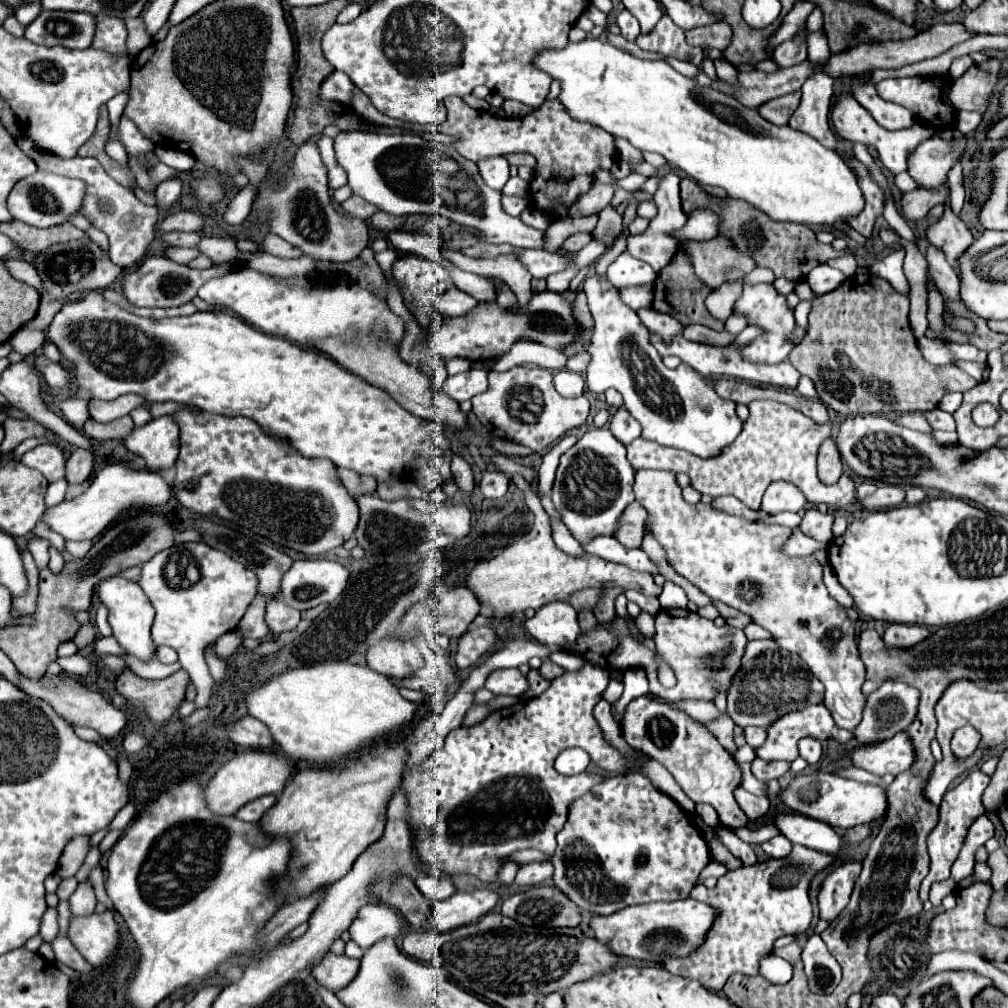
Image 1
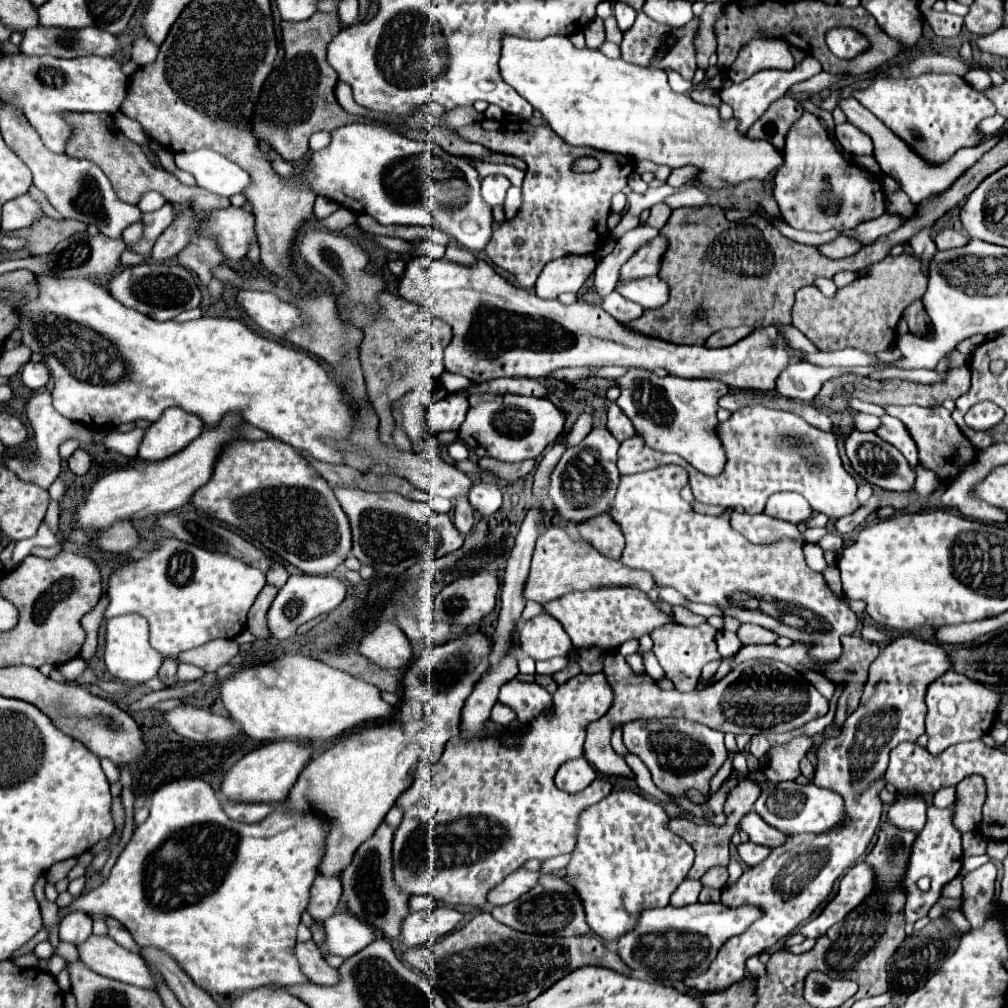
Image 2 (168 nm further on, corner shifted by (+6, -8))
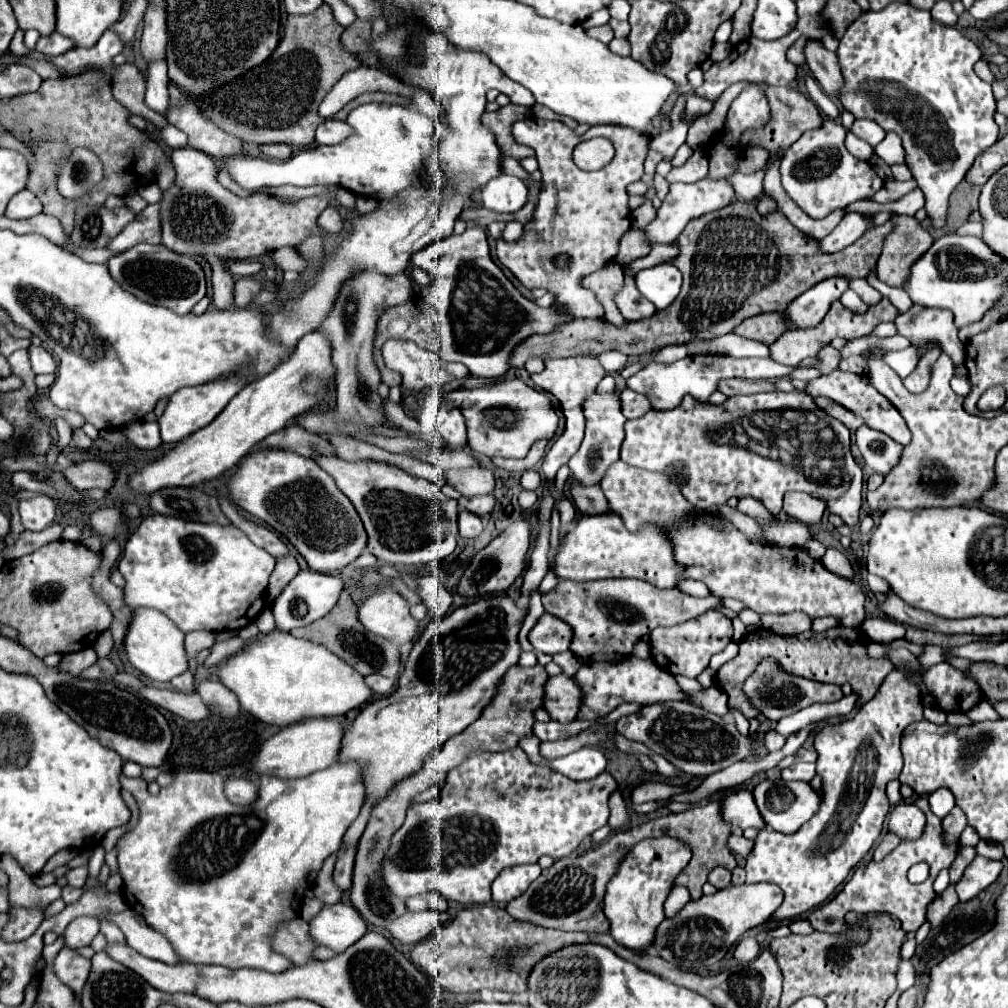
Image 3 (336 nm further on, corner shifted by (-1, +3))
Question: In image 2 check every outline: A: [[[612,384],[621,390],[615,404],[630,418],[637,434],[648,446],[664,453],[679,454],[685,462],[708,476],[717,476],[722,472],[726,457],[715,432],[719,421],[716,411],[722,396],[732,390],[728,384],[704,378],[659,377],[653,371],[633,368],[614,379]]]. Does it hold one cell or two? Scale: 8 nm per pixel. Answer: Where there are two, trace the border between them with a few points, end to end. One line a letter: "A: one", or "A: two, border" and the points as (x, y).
A: one

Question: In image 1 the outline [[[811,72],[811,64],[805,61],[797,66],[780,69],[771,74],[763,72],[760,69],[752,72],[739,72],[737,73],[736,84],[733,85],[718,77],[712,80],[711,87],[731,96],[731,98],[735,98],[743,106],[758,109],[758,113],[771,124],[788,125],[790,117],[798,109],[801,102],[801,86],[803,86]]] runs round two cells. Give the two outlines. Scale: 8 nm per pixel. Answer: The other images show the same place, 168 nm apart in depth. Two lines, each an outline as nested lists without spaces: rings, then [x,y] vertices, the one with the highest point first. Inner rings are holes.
[[[805,61],[771,74],[760,69],[739,72],[736,84],[733,85],[718,77],[712,80],[711,87],[735,98],[743,106],[758,109],[764,102],[801,90],[801,86],[811,72],[811,64]]]
[[[801,90],[774,98],[758,107],[758,113],[774,125],[788,125],[790,117],[801,102]]]

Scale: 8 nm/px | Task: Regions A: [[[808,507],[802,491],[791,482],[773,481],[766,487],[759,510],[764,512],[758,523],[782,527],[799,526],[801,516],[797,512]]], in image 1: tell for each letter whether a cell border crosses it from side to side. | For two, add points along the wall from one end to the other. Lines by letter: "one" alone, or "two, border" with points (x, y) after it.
A: two, border (796, 513), (783, 510), (778, 513), (765, 515)

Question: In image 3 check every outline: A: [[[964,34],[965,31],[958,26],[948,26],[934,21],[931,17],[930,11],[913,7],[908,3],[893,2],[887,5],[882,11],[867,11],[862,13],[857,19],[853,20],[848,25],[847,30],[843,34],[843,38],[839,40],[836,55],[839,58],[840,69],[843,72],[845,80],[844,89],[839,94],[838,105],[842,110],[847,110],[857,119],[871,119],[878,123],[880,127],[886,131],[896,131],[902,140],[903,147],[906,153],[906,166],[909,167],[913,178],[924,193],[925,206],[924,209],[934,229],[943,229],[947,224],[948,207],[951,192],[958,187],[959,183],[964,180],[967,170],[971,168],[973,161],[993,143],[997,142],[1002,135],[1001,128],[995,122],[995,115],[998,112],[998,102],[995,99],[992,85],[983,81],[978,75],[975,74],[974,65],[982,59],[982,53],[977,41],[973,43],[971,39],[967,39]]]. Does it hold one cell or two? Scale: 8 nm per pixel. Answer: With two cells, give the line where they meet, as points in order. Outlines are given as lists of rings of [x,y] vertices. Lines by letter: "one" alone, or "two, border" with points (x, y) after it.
A: one

